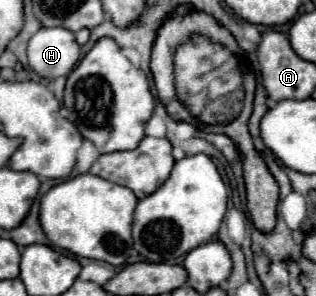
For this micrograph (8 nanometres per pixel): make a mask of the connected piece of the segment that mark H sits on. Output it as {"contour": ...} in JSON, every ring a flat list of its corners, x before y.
{"contour":[[40,28,28,42,28,66,42,78,66,76,78,60,80,46,66,28]]}

